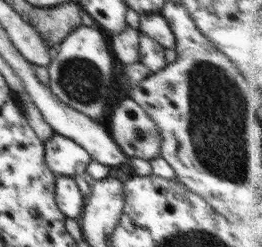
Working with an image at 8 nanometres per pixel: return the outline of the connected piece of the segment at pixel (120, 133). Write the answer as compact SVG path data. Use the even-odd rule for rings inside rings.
M130 96L123 98L112 109L106 126L127 156L148 161L160 156L159 127Z

